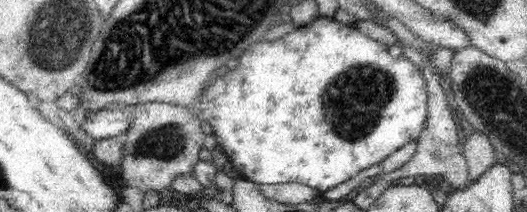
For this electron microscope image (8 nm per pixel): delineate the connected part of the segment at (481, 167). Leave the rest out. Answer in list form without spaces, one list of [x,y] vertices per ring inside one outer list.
[[[467,129],[464,145],[462,150],[467,160],[469,177],[467,183],[461,186],[461,190],[468,188],[472,182],[482,178],[482,174],[485,174],[494,166],[496,159],[490,141],[483,134],[475,132],[475,130]]]

